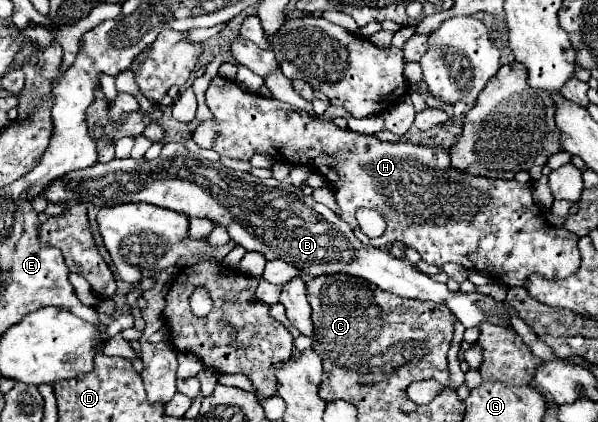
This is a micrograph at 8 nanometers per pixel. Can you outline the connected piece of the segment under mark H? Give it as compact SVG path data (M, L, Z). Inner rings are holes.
M216 75L206 91L206 103L214 117L198 125L192 139L204 147L214 149L220 155L234 157L240 161L250 161L252 155L268 155L274 161L290 163L290 165L308 165L318 175L322 175L334 189L338 189L338 205L342 209L342 221L346 221L354 235L368 243L370 247L384 249L388 243L400 241L408 247L416 249L420 257L436 267L444 263L458 263L466 269L482 271L492 279L502 281L508 287L522 287L530 273L540 273L546 279L562 279L578 271L580 267L580 251L578 251L578 235L566 229L552 227L544 221L544 215L532 199L532 177L530 173L518 173L514 179L488 179L474 177L454 167L446 167L448 149L442 145L426 147L414 145L410 141L378 141L372 135L360 135L348 129L334 125L332 121L314 119L306 111L290 109L286 103L276 99L266 99L262 95L250 93L242 89L238 83ZM358 207L368 207L378 211L386 221L386 231L378 239L368 239L354 217Z

